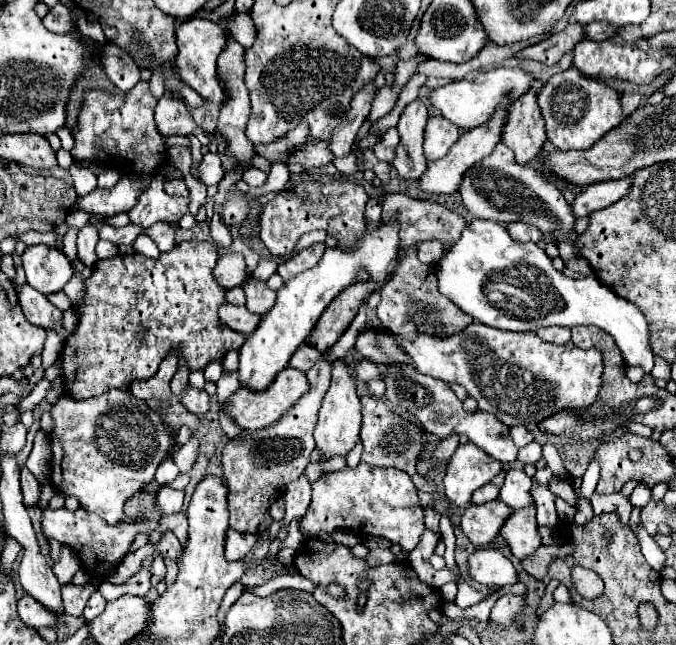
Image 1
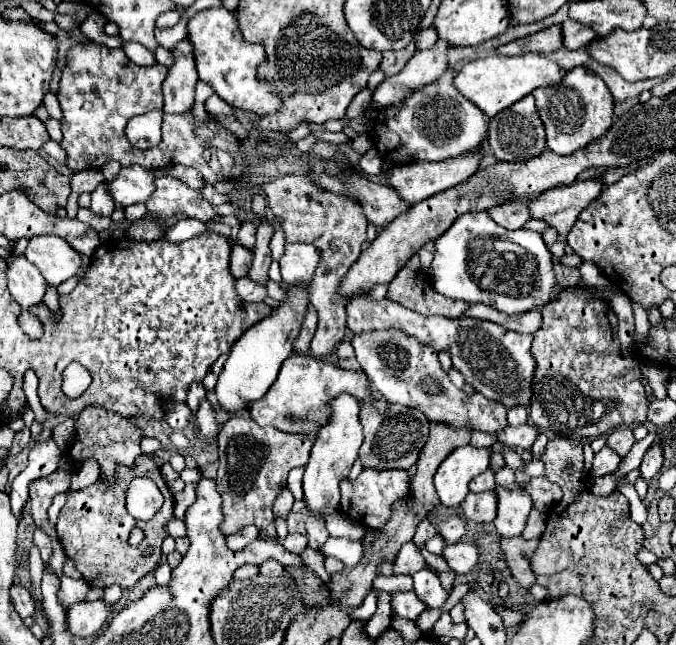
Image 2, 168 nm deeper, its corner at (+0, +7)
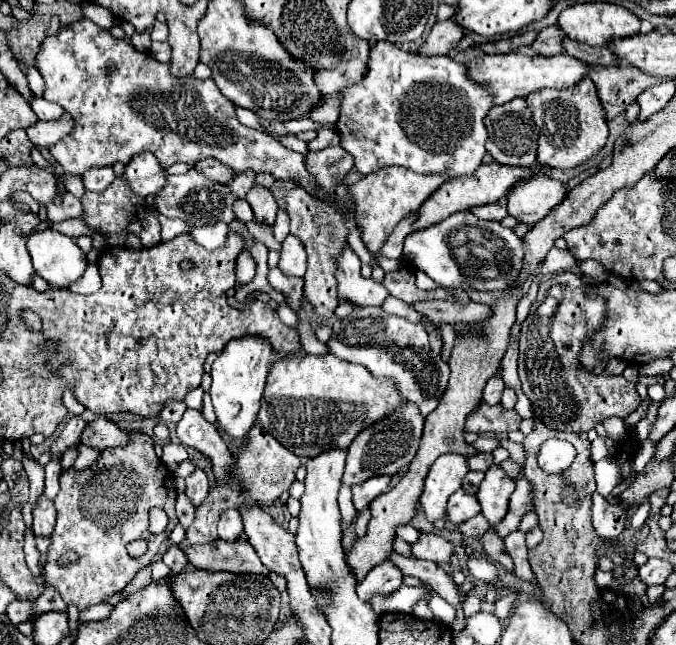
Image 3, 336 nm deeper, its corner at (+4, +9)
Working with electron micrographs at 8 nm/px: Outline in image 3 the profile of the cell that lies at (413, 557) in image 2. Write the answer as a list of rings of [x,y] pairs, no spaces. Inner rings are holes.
[[[383,561],[375,569],[371,569],[363,581],[357,583],[357,597],[369,601],[373,595],[393,593],[401,587],[401,581],[401,571],[391,561]]]

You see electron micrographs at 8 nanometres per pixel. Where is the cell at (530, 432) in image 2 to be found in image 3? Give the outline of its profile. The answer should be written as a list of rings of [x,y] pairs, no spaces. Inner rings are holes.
[[[485,401],[479,403],[479,409],[467,417],[465,431],[473,433],[509,433],[519,429],[521,417],[515,409],[503,409],[501,405],[487,405]]]

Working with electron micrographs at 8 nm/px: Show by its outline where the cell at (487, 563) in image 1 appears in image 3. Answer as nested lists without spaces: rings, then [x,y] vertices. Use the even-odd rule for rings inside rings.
[[[421,533],[417,543],[411,545],[411,553],[417,559],[433,561],[433,563],[447,563],[453,555],[453,545],[435,533]]]

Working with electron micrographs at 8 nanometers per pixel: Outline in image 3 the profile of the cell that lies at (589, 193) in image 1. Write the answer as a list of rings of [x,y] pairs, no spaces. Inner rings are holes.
[[[533,175],[527,181],[519,181],[519,185],[511,189],[507,195],[507,211],[519,223],[535,225],[553,207],[557,207],[565,195],[567,189],[561,181]]]

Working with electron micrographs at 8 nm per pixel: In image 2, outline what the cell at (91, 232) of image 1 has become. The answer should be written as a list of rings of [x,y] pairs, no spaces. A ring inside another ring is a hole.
[[[101,183],[93,193],[91,193],[91,207],[93,215],[97,217],[111,217],[113,209],[115,209],[115,203],[111,199],[111,195],[107,193],[107,185]]]

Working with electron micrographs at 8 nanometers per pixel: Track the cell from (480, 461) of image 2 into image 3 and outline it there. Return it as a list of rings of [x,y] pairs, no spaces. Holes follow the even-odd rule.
[[[447,453],[439,457],[427,477],[425,477],[425,487],[419,497],[419,505],[425,511],[425,517],[433,523],[439,517],[445,517],[445,505],[447,499],[461,489],[461,481],[467,475],[469,467],[463,455],[457,453]]]

